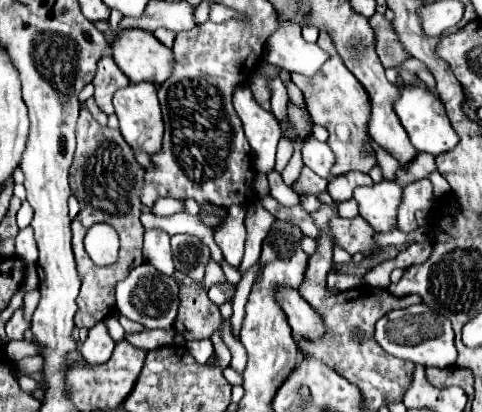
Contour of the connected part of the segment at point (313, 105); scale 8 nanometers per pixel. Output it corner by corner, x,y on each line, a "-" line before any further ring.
320,32
318,46
330,54
330,58
324,62
322,70
318,70
318,74
312,78
300,76
300,74
290,74
292,82
302,90
308,112
312,116
312,122
328,128
328,132
330,132
328,146
336,154
336,164
332,166
332,176
346,174
350,170
366,172
372,166
376,166
376,156
368,144
368,132
366,132
368,118
370,118
368,94
362,88
362,84
358,84
358,80
354,80
354,76
350,72
346,72
346,66
342,64
342,58
338,56
328,32

